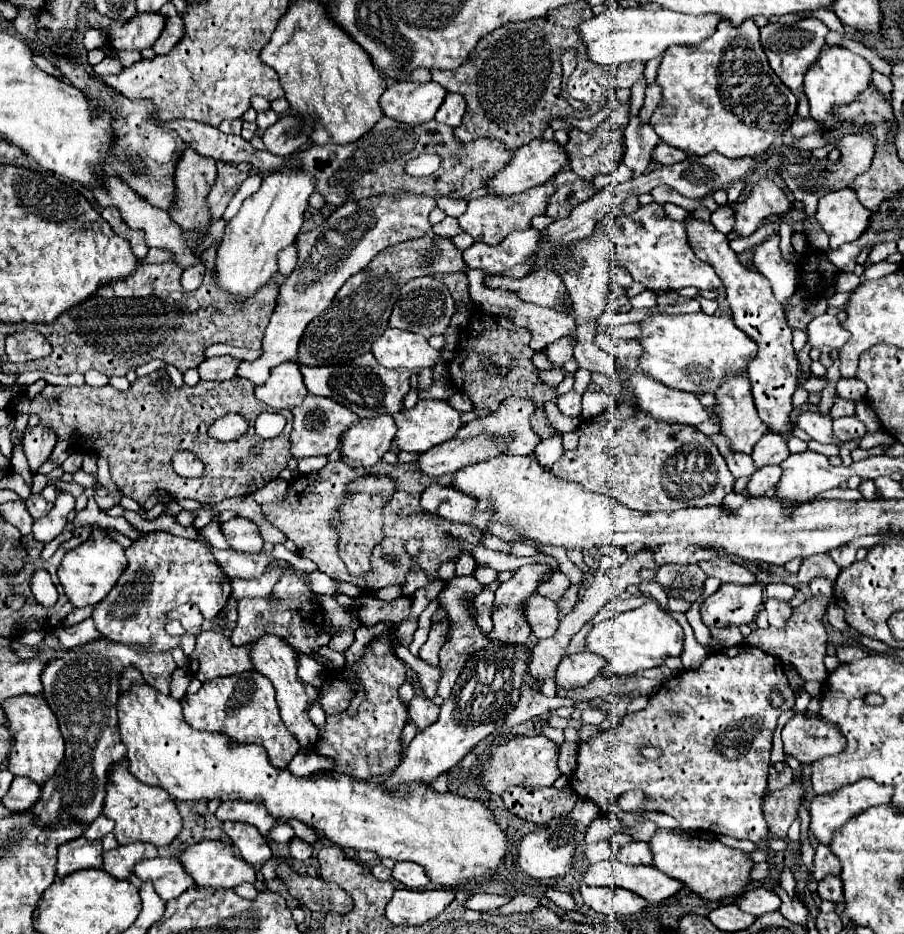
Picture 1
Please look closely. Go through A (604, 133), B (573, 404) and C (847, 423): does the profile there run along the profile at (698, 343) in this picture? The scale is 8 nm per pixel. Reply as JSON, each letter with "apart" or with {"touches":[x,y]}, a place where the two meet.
{"A":"apart","B":"apart","C":"apart"}

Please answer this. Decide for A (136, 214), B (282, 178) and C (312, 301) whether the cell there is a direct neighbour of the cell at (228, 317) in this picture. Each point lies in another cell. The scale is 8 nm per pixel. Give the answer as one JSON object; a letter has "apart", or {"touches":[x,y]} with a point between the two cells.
{"A":{"touches":[179,265]},"B":{"touches":[229,294]},"C":{"touches":[270,317]}}

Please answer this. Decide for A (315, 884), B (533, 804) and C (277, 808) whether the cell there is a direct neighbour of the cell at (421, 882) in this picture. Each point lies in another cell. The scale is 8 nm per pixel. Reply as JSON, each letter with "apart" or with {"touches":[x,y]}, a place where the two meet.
{"A":"apart","B":"apart","C":{"touches":[418,864]}}

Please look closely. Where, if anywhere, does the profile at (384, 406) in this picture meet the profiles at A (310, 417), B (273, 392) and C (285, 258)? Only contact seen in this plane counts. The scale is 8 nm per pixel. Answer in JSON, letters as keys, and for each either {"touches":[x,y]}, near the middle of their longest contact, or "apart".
{"A":{"touches":[336,402]},"B":{"touches":[303,379]},"C":"apart"}

